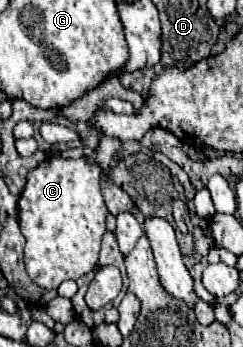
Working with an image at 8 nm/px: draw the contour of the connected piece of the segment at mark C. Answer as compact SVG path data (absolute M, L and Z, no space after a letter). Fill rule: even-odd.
M99 134L99 140L89 156L81 156L79 160L47 158L27 176L25 190L19 198L19 226L27 240L27 274L41 288L55 290L65 280L77 280L81 278L81 266L89 266L89 260L97 260L93 248L101 244L107 218L99 184L119 162L121 152L121 140L105 134Z

